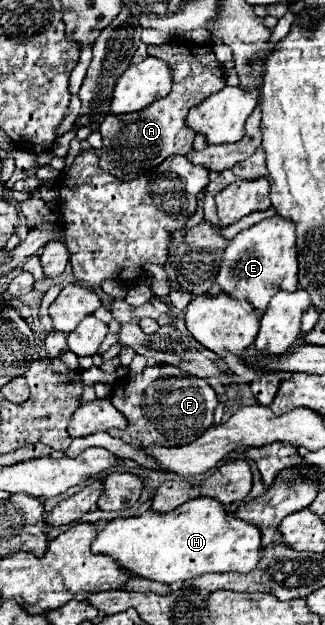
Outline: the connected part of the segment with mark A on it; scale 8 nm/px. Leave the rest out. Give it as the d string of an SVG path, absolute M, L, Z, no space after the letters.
M163 44L163 46L149 46L147 48L151 56L165 60L173 70L173 90L169 96L153 102L151 106L139 110L137 114L121 114L113 116L109 114L99 132L103 136L103 148L97 152L99 166L117 176L117 180L135 180L143 170L151 170L159 166L165 158L173 154L189 154L193 146L193 132L185 128L185 116L187 112L201 104L211 94L223 90L225 86L225 74L223 66L215 58L215 54L209 50L205 54L191 54L189 46L179 44Z

